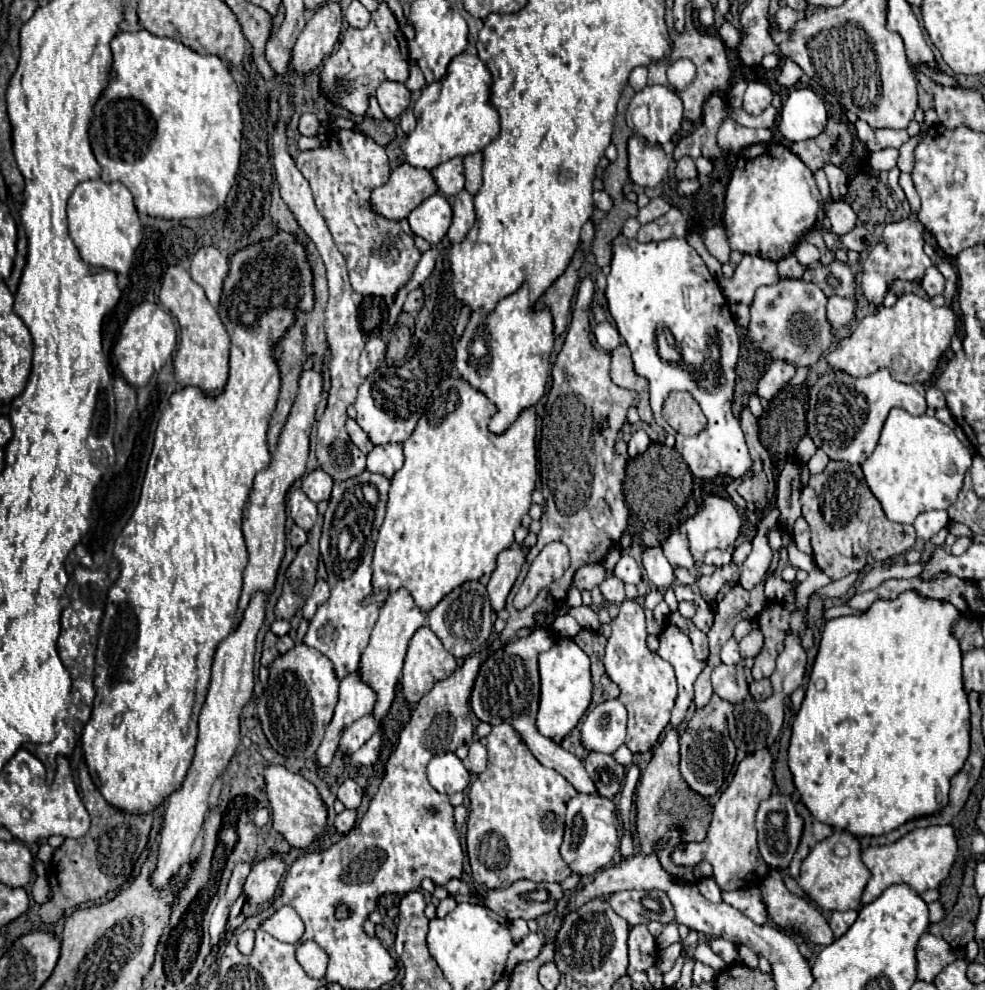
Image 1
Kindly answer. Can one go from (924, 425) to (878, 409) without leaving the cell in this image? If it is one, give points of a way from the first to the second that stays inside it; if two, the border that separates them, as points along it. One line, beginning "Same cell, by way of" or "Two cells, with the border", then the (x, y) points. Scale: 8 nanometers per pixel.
Two cells, with the border (861, 465), (876, 449), (884, 422), (892, 408), (902, 407), (906, 412), (915, 415), (926, 413)

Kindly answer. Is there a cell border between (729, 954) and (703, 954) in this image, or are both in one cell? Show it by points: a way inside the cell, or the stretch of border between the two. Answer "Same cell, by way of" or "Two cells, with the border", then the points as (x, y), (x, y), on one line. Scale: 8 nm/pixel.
Two cells, with the border (708, 939), (712, 952), (715, 952), (716, 954), (718, 954), (718, 956), (721, 956), (722, 960), (726, 962), (727, 966)

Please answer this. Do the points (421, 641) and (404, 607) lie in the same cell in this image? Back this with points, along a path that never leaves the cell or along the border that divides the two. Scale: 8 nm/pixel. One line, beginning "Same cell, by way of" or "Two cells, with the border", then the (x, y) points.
Two cells, with the border (399, 685), (400, 677), (403, 674), (404, 658), (406, 657), (410, 640), (418, 628), (427, 625)

